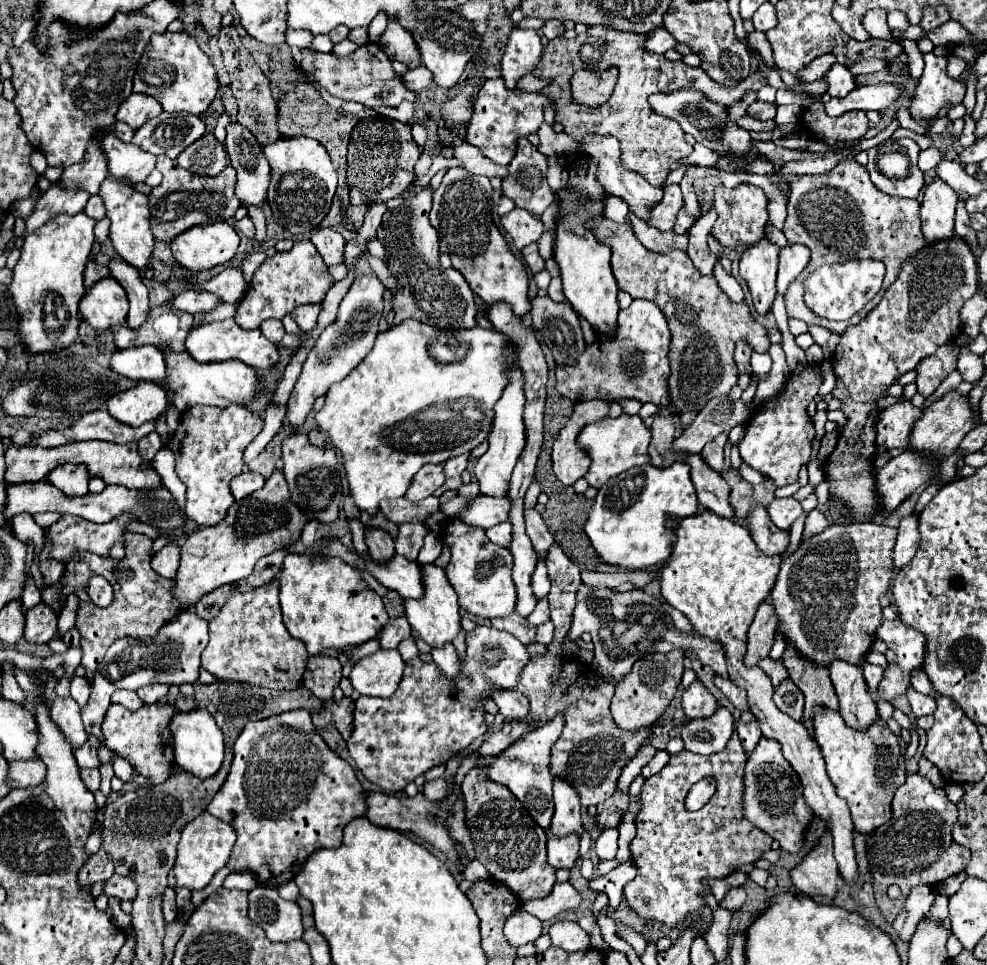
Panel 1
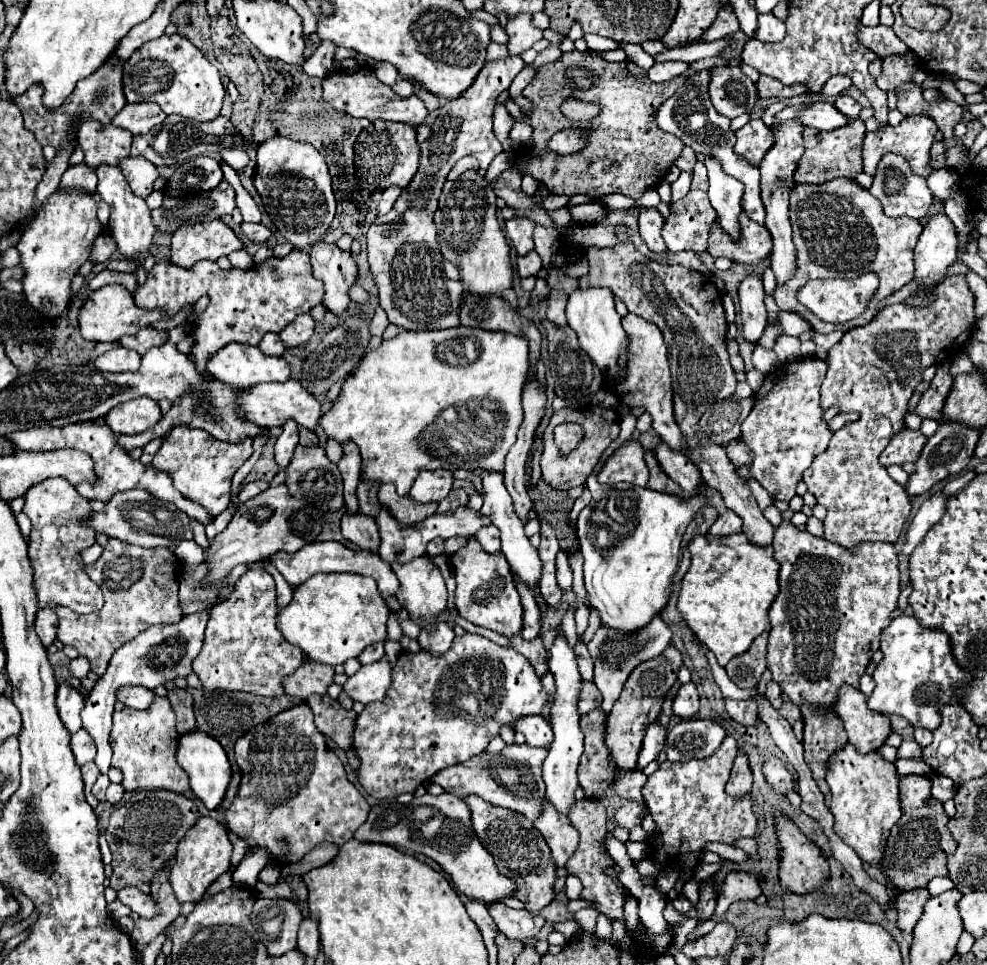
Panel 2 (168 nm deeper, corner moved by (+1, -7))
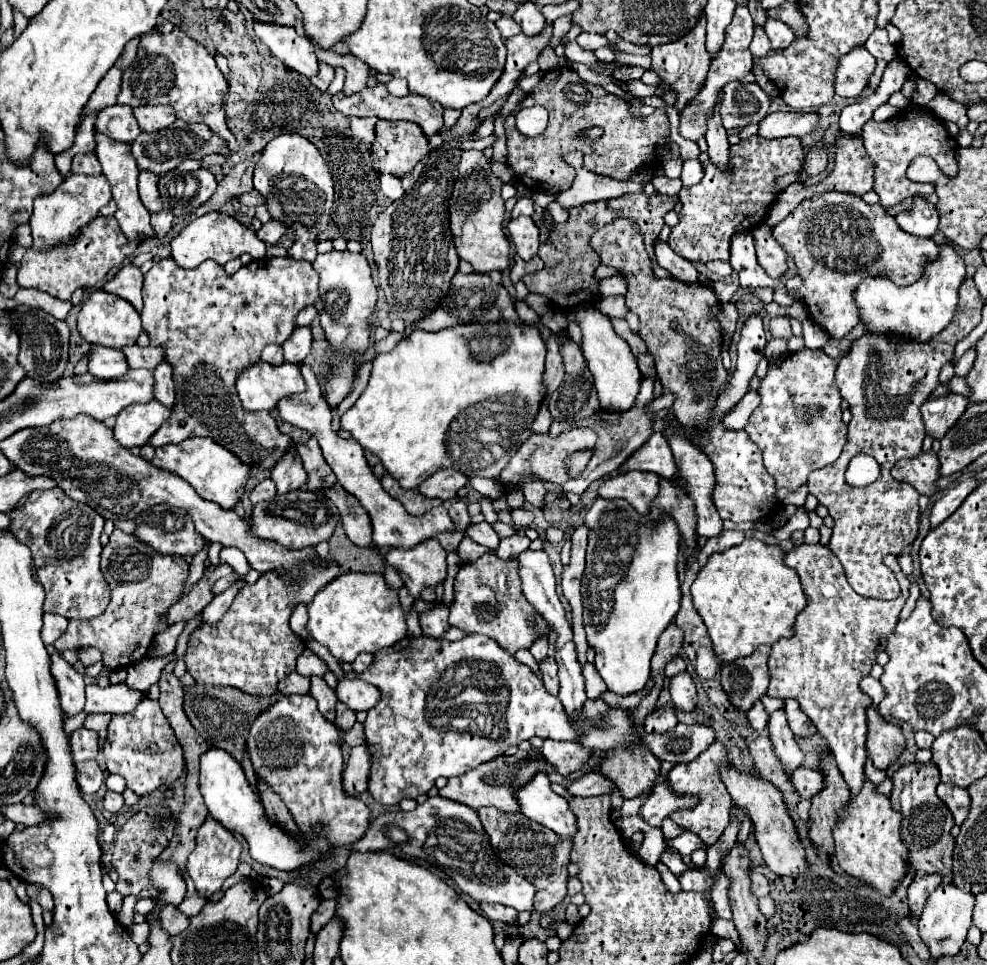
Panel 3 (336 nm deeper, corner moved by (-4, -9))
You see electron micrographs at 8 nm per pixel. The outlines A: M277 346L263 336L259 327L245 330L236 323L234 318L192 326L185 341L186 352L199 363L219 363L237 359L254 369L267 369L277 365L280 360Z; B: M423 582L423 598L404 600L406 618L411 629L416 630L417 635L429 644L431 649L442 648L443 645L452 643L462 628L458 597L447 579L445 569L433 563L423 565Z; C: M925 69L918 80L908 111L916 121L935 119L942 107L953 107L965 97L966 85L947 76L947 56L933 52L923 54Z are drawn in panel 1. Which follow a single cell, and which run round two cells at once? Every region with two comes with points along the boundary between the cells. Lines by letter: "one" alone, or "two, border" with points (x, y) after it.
A: one
B: one
C: one

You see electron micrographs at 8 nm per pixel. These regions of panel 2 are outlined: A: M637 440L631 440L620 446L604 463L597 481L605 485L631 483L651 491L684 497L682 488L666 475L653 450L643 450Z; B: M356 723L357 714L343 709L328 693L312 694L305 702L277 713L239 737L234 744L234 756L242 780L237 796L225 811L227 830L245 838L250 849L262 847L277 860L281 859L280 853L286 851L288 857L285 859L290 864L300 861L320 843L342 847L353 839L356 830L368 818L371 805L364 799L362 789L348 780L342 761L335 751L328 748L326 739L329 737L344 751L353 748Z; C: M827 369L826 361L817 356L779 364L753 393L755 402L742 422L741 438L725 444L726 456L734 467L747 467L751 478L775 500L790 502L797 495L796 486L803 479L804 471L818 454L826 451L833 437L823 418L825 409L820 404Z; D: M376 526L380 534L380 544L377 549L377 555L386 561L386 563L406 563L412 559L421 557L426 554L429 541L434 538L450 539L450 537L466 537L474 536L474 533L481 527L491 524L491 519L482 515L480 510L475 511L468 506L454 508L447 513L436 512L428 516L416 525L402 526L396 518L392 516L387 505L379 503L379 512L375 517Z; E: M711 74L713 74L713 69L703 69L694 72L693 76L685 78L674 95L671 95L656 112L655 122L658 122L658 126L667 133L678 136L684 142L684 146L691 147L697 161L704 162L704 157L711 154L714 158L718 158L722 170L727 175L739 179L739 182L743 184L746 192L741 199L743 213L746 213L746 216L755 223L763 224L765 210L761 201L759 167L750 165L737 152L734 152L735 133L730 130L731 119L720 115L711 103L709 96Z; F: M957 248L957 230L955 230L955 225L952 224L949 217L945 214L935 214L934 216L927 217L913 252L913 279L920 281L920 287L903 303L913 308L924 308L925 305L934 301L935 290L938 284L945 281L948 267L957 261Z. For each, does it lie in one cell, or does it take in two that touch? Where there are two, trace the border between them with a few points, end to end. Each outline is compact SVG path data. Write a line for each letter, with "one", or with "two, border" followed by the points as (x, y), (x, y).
A: two, border (645, 450), (644, 461), (648, 470), (647, 486)
B: two, border (305, 701), (313, 714), (314, 724), (327, 737)
C: two, border (741, 437), (750, 449), (749, 469)
D: one
E: one
F: one

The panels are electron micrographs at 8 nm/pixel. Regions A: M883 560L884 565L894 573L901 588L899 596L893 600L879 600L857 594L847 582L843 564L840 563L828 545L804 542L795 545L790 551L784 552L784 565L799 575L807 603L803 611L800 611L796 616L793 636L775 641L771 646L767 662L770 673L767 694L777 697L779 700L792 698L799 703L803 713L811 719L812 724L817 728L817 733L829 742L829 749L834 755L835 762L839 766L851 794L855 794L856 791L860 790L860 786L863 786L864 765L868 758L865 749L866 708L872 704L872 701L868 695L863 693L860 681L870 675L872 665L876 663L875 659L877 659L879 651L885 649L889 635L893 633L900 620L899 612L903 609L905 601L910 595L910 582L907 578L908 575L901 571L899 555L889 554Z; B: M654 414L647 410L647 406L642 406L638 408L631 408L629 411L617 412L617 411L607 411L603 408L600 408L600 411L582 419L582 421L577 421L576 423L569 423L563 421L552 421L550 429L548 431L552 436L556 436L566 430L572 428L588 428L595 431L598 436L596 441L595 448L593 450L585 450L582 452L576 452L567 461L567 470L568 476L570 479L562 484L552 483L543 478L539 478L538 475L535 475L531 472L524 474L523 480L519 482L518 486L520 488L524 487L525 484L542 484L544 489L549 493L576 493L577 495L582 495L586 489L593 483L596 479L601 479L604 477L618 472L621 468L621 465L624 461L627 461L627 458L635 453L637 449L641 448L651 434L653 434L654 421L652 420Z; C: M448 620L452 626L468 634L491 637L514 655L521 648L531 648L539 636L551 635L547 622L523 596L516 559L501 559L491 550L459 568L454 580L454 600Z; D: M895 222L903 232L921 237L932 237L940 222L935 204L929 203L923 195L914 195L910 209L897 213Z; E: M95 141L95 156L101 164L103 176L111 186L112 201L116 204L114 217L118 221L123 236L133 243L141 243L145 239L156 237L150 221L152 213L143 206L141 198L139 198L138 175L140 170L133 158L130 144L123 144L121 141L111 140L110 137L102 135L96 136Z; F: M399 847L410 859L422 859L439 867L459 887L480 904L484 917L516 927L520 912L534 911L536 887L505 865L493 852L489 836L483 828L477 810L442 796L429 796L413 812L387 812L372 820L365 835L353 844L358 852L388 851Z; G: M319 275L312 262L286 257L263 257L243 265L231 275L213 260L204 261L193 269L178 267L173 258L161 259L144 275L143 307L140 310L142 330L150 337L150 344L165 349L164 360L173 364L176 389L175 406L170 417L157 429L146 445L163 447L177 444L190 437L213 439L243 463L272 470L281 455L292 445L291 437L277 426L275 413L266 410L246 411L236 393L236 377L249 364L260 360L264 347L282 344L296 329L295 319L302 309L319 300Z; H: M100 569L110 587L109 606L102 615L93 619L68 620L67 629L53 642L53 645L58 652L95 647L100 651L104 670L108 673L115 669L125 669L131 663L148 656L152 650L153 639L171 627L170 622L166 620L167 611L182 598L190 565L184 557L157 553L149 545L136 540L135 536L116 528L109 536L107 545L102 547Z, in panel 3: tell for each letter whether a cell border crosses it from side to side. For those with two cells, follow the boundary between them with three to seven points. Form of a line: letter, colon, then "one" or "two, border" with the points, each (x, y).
A: one
B: two, border (592, 450), (581, 472), (570, 478)
C: one
D: one
E: one
F: two, border (479, 903), (500, 903), (515, 908), (519, 912)
G: one
H: one

